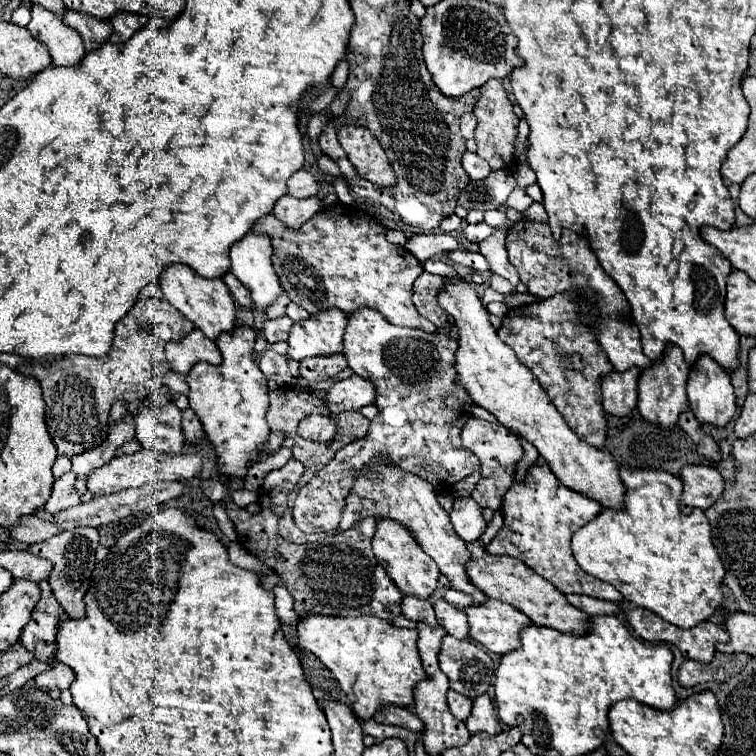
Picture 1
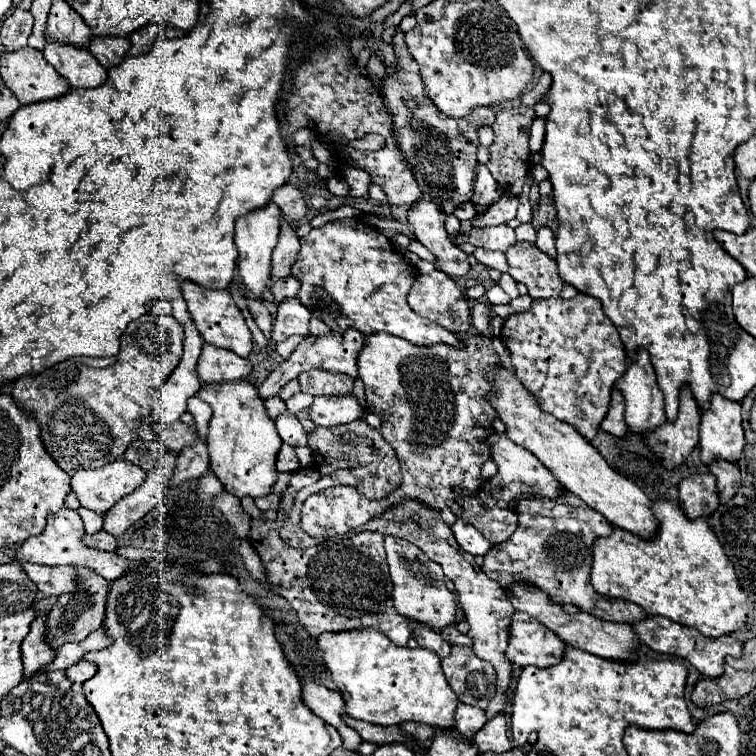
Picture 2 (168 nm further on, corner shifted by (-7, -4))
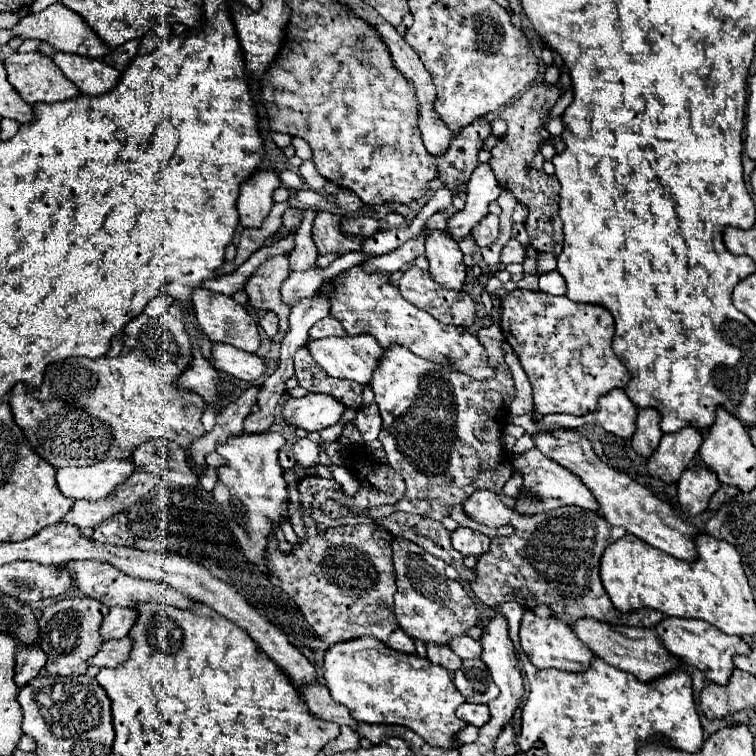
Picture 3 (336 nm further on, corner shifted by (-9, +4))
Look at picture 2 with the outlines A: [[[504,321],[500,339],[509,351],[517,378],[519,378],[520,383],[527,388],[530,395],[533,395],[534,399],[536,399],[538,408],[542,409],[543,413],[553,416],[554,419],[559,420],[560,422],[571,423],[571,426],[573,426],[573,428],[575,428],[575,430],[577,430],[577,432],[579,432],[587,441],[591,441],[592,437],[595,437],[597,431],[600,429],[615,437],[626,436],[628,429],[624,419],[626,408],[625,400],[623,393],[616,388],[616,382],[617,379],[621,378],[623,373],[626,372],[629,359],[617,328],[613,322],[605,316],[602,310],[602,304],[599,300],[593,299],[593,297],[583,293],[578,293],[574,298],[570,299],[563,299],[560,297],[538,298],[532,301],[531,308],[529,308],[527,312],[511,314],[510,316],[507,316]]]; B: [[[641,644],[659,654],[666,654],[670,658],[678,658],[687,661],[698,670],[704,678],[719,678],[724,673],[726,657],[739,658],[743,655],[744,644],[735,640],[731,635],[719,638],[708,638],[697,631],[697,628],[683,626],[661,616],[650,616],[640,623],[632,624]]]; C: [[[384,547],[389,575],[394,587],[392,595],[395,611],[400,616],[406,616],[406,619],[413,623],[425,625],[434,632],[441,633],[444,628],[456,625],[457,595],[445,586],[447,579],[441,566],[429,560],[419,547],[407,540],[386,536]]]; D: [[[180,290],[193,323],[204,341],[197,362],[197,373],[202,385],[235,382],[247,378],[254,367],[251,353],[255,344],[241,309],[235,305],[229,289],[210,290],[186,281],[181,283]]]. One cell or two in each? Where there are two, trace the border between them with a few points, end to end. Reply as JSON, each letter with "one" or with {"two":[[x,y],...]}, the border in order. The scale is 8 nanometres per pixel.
{"A":{"two":[[615,387],[610,393],[610,402],[604,417],[600,421],[600,428]]},"B":"one","C":"one","D":{"two":[[204,343],[207,342],[217,347],[224,347],[242,357],[250,358]]}}

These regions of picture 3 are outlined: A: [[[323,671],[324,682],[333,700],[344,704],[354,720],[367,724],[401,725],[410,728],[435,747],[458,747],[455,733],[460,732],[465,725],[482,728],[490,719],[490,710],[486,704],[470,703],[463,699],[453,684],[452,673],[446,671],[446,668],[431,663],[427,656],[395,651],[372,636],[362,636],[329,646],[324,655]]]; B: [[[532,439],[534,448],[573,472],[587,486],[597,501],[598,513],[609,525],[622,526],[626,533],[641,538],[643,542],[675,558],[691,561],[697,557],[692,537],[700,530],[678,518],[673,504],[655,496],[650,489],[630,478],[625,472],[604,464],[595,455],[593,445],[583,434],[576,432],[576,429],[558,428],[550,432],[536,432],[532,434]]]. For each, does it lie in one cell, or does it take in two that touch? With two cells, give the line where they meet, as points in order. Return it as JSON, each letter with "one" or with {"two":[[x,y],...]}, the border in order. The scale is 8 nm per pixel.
{"A":{"two":[[465,701],[456,709],[455,714],[466,724]]},"B":"one"}

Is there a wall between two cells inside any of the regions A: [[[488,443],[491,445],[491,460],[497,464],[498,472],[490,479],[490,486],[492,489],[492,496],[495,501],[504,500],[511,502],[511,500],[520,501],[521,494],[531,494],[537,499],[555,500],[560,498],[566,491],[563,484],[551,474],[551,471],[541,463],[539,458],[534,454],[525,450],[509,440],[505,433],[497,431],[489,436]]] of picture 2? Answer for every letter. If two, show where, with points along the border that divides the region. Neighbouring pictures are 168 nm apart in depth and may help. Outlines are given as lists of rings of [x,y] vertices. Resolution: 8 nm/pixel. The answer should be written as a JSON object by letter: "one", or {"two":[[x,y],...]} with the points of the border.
{"A":"one"}

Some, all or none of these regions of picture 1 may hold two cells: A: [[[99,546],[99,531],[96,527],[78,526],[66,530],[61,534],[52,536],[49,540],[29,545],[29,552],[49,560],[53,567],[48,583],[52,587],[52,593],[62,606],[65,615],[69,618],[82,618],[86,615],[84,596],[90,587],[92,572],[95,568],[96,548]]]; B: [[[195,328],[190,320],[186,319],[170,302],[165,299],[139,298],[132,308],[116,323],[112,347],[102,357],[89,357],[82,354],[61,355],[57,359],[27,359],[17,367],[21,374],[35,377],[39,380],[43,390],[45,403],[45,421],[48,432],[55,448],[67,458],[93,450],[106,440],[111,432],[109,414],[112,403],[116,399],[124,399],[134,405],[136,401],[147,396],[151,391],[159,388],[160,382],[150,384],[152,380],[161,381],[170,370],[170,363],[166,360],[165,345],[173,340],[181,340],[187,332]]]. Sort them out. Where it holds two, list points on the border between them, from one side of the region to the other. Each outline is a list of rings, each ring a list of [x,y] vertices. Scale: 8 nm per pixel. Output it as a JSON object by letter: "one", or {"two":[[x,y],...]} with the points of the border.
{"A":"one","B":"one"}

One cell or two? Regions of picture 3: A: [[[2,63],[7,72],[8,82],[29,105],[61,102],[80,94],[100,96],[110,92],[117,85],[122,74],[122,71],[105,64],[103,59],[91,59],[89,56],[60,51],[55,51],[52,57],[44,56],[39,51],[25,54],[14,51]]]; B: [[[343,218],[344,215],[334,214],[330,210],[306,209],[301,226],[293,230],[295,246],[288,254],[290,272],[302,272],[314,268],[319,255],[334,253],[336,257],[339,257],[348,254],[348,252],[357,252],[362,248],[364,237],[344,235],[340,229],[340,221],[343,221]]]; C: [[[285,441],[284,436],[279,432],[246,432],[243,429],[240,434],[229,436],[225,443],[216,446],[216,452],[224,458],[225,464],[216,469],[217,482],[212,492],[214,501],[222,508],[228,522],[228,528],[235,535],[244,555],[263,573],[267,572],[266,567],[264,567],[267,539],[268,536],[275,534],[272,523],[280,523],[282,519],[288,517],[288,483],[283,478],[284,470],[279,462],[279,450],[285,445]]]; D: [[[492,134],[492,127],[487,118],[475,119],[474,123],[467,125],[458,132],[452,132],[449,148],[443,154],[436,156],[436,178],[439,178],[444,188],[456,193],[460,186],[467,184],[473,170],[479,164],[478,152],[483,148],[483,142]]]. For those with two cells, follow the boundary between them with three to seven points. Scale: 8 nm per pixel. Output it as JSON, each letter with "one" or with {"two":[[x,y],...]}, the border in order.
{"A":{"two":[[51,57],[50,59],[54,65],[81,93]]},"B":{"two":[[317,211],[312,222],[311,239],[320,254]]},"C":"one","D":"one"}

